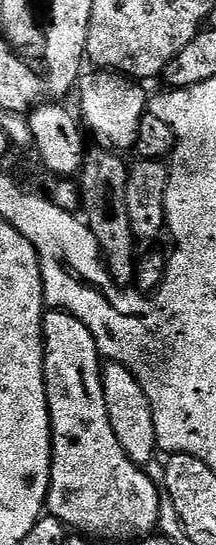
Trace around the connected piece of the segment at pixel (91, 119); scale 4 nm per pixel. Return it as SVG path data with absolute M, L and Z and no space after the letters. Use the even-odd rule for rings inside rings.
M91 70L84 73L77 85L81 102L80 117L84 125L100 136L102 143L115 150L132 149L137 138L137 128L141 118L147 114L149 92L140 81L123 73L106 70ZM90 127L90 128L89 128Z

